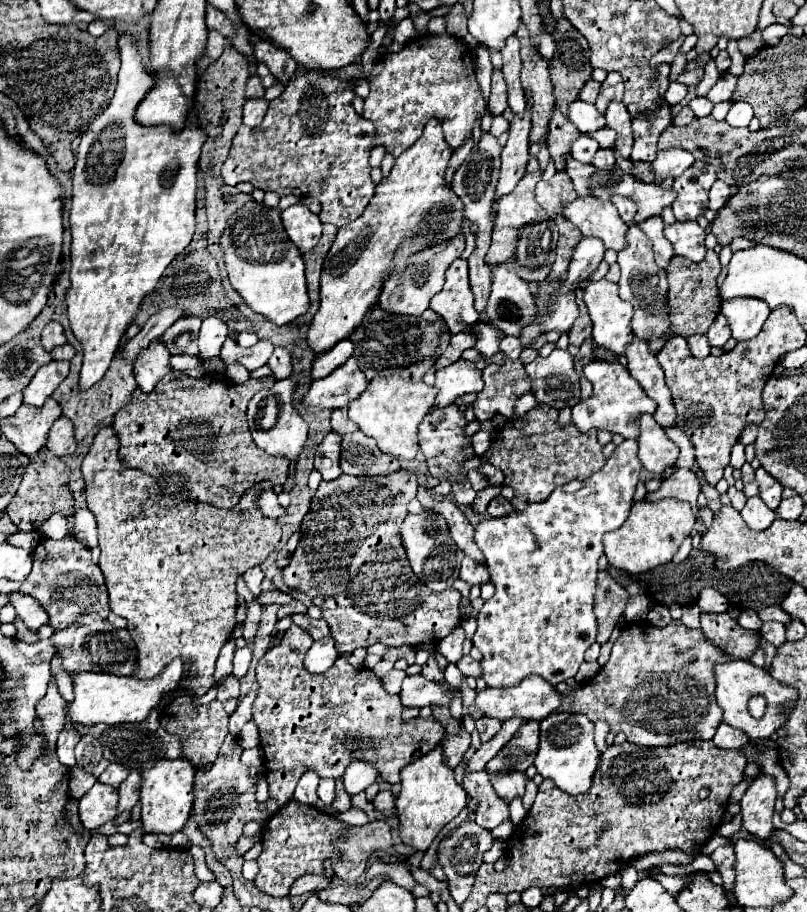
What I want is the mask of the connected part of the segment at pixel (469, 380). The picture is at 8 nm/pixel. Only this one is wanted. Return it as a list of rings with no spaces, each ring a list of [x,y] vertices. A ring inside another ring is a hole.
[[[457,360],[453,366],[435,372],[435,386],[439,388],[437,406],[445,408],[451,406],[463,394],[481,392],[483,380],[481,380],[481,372],[475,368],[473,362]]]

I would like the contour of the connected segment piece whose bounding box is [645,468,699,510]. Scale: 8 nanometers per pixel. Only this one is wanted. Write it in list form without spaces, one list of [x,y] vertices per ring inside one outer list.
[[[679,468],[669,478],[661,480],[661,488],[657,492],[649,492],[647,500],[663,500],[663,498],[675,498],[681,502],[689,502],[693,510],[697,510],[697,496],[699,496],[699,482],[693,470]]]

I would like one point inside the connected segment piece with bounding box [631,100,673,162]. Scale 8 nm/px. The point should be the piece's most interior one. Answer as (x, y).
(646, 129)

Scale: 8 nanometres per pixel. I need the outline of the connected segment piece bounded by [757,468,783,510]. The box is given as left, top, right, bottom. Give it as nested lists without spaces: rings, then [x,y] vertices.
[[[763,468],[757,470],[757,482],[761,486],[761,498],[765,500],[765,504],[769,508],[777,508],[779,502],[781,502],[781,494],[783,494],[783,486],[777,484],[777,480],[773,480],[773,476],[769,476]]]

